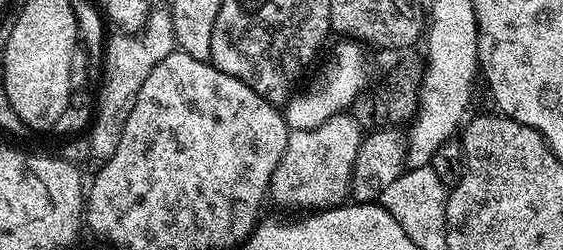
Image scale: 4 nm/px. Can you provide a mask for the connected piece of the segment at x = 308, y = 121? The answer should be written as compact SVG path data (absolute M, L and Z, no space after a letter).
M341 39L338 42L329 62L322 67L321 74L310 83L309 89L302 88L294 92L285 102L283 112L290 130L314 129L319 127L319 123L327 123L327 119L331 119L336 113L346 112L358 100L356 97L368 87L369 61L365 58L366 46L352 39Z

